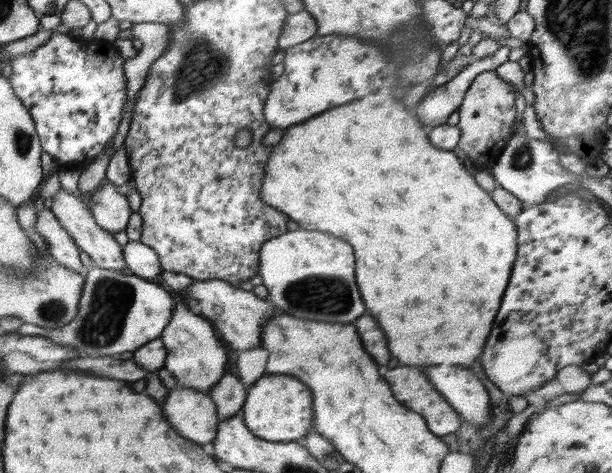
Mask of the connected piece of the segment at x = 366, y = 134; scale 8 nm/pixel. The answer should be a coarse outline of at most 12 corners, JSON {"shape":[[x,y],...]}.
{"shape":[[380,87],[260,198],[354,245],[400,365],[470,367],[517,225]]}

